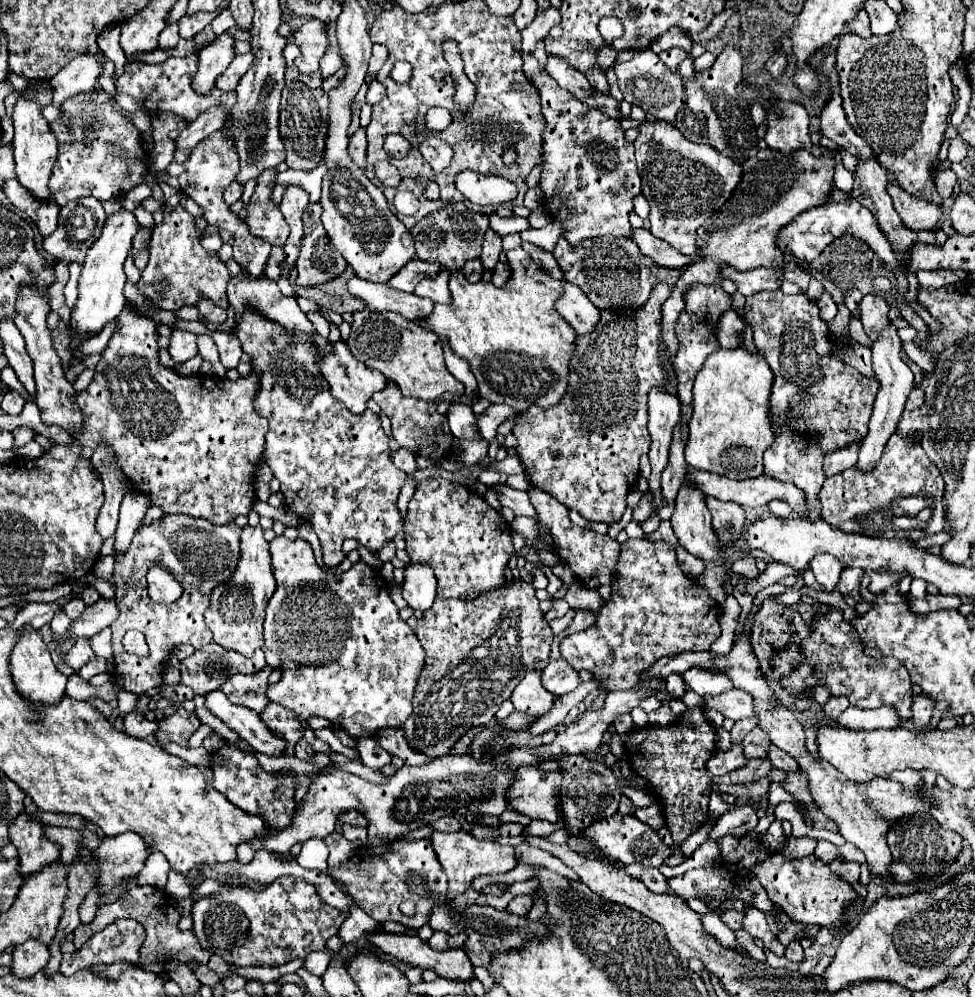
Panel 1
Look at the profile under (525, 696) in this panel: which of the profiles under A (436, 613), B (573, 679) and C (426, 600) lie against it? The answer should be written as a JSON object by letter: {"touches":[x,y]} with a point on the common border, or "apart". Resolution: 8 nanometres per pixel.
{"A":{"touches":[522,679]},"B":{"touches":[546,687]},"C":"apart"}

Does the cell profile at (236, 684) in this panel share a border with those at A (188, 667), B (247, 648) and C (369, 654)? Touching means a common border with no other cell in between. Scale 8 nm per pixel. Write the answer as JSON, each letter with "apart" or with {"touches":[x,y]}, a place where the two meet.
{"A":{"touches":[239,673]},"B":"apart","C":{"touches":[267,694]}}

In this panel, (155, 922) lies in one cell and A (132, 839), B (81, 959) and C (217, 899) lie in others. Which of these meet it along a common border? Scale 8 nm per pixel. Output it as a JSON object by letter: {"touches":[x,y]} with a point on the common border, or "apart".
{"A":{"touches":[119,894]},"B":{"touches":[115,921]},"C":{"touches":[199,943]}}

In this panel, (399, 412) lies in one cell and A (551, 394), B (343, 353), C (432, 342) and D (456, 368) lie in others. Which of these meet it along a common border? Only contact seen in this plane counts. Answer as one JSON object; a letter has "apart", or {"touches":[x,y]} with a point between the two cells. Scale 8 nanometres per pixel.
{"A":"apart","B":{"touches":[380,389]},"C":{"touches":[406,395]},"D":"apart"}

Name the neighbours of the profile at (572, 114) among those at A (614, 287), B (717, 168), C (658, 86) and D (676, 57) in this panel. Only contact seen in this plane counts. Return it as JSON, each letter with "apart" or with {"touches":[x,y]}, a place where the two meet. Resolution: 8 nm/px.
{"A":{"touches":[592,237]},"B":{"touches":[637,167]},"C":"apart","D":"apart"}

